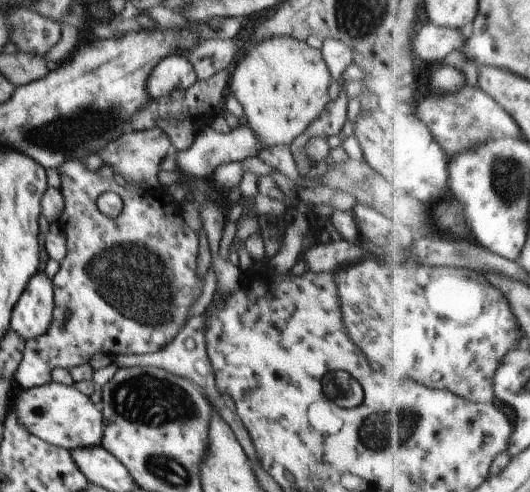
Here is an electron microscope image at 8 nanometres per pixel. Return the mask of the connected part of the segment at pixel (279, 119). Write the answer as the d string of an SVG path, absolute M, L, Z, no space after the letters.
M287 35L269 37L273 49L261 51L255 43L245 51L230 72L227 93L231 93L243 109L242 122L259 139L261 149L289 145L307 125L311 125L329 101L327 87L336 73L330 74L320 50L308 48L304 41Z

